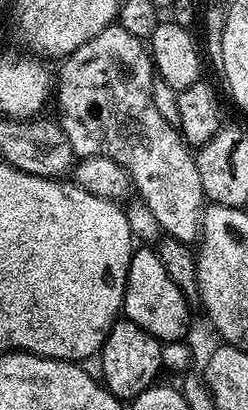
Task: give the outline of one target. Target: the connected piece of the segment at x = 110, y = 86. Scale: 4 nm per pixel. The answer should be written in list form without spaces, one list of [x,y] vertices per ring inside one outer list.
[[[113,24],[102,28],[94,40],[82,44],[63,59],[58,70],[58,85],[54,90],[54,106],[60,109],[58,123],[69,141],[75,157],[93,158],[106,156],[114,160],[132,177],[135,193],[143,199],[154,219],[160,225],[161,231],[167,237],[176,238],[180,242],[195,243],[200,237],[200,225],[206,199],[202,180],[198,177],[198,164],[195,153],[184,141],[183,134],[175,125],[168,123],[168,118],[152,103],[152,78],[154,82],[154,67],[150,50],[141,39],[130,36],[126,28]]]

